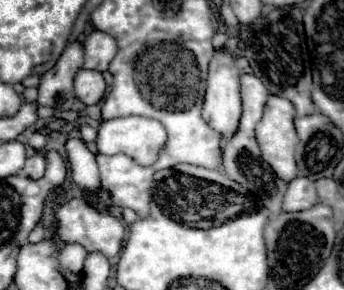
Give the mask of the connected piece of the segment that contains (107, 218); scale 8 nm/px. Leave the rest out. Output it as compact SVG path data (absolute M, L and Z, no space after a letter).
M82 196L82 198L72 198L68 200L58 212L56 212L56 236L60 242L64 244L72 244L72 242L78 242L82 244L88 252L92 250L100 250L106 258L114 258L120 248L122 248L122 240L124 240L124 224L122 220L114 218L112 214L108 212L98 212L90 198Z

